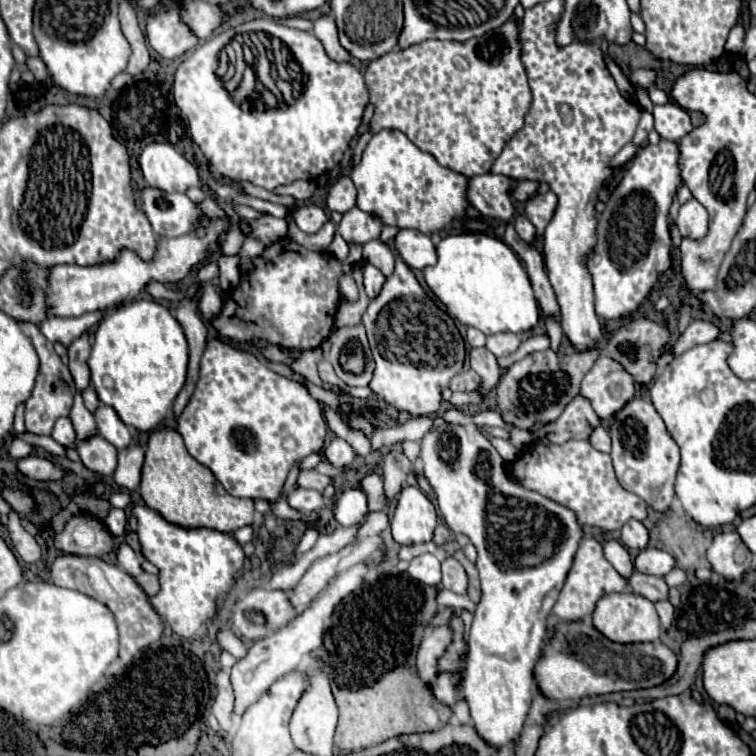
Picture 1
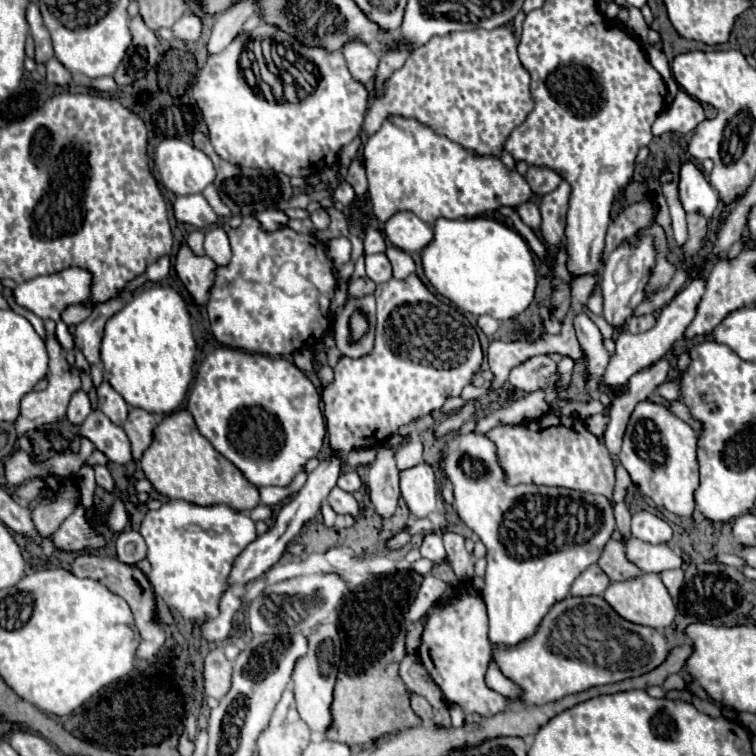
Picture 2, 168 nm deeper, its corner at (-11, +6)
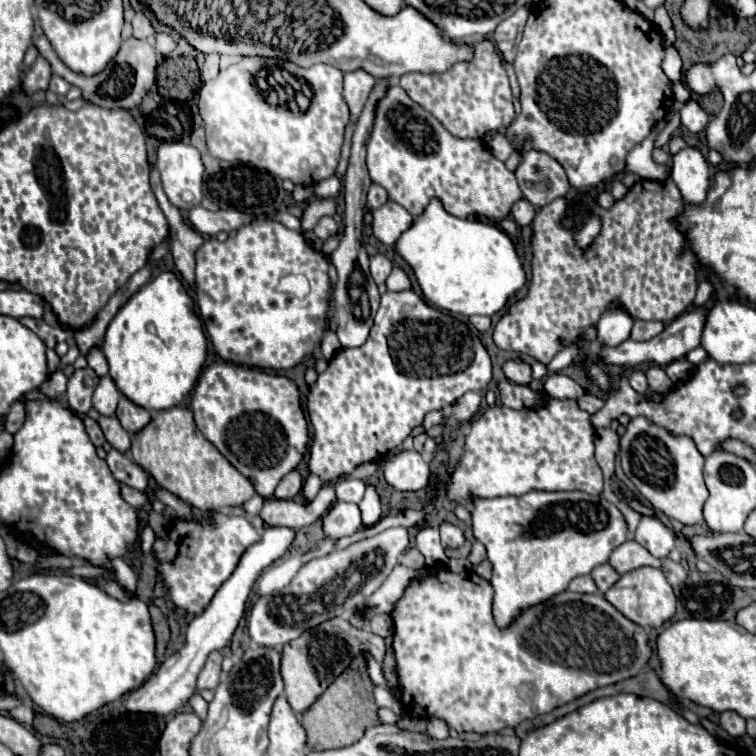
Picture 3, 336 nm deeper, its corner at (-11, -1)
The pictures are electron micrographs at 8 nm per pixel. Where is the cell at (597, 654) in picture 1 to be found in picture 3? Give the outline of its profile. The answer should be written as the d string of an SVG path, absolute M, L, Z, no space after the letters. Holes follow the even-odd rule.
M446 565L436 567L430 577L412 583L394 607L392 619L394 651L398 659L396 671L404 711L414 717L426 717L426 713L440 717L458 733L492 733L516 727L518 723L550 713L592 689L638 675L652 657L648 633L616 611L604 595L564 591L556 595L556 599L524 611L512 627L498 629L492 617L492 585L474 571L472 575L468 571L452 573Z

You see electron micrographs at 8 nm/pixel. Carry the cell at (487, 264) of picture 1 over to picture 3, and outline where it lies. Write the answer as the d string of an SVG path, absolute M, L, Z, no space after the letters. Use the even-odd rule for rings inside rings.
M432 199L424 215L416 217L394 247L414 269L424 297L452 313L492 317L526 285L522 261L512 239L502 229L482 221L452 217L438 199Z

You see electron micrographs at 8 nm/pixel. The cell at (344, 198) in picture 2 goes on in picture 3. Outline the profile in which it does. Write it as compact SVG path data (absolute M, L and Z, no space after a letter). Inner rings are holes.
M316 197L310 199L302 215L302 231L312 231L320 217L333 216L334 213L336 213L336 199L316 199Z

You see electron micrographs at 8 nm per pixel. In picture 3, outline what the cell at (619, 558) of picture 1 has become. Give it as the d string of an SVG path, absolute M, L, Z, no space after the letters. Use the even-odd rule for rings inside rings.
M634 371L634 373L630 375L630 385L632 385L632 389L634 389L636 393L642 393L642 395L650 391L648 379L646 379L646 375L644 375L642 371Z

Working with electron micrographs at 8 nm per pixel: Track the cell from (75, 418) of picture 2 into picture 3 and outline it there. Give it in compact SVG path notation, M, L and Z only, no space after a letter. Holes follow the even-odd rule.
M90 367L78 369L68 379L66 401L76 415L86 415L92 409L92 393L96 389L96 383L98 383L98 377Z

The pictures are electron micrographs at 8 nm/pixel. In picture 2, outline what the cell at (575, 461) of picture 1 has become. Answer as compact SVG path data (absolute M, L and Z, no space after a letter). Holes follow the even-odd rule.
M544 414L532 422L522 424L500 424L486 432L486 436L496 444L496 456L508 484L542 484L542 486L562 486L578 492L602 494L612 500L614 492L614 462L604 444L586 428L586 424L576 416L554 416Z

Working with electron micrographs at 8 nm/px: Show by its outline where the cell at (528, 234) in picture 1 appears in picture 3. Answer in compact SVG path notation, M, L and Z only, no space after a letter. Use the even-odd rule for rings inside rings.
M526 199L516 201L514 207L512 207L512 217L514 217L514 221L516 221L520 227L528 227L528 225L532 225L534 215L536 215L536 211L534 211L532 203L528 203Z

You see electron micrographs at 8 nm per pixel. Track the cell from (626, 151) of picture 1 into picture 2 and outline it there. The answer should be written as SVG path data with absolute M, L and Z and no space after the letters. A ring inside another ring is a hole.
M680 90L674 98L674 102L670 104L670 108L666 112L662 112L654 126L652 132L654 136L660 136L664 132L680 132L680 134L688 134L692 132L702 120L704 120L704 110L700 106L698 100L694 100L692 96L688 96L684 90Z

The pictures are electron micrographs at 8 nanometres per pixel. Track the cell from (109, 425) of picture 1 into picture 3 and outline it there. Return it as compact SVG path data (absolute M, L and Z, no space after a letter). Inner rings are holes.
M110 375L102 377L96 391L94 391L94 397L92 397L92 407L100 413L100 415L106 415L106 417L112 417L116 413L116 407L118 407L118 401L120 401L120 391L118 387L114 385L114 381L110 379Z

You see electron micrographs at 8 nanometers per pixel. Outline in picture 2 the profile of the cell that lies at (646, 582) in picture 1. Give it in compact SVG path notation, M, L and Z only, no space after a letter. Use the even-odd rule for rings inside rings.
M610 540L598 560L598 566L604 570L604 574L610 578L610 582L622 582L630 580L634 576L640 576L642 572L626 558L624 544L620 540Z

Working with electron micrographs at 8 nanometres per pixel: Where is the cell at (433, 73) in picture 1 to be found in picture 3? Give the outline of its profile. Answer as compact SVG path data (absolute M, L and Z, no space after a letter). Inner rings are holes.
M490 39L468 41L472 49L470 61L454 63L444 73L406 73L398 85L422 109L432 113L458 139L484 139L486 133L508 127L516 119L510 79L504 69L504 59Z

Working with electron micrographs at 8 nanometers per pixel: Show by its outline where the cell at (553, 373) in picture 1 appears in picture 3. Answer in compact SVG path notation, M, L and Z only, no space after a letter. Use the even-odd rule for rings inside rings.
M508 361L504 363L504 375L508 381L518 383L518 385L528 385L532 381L532 367L528 363L516 363L516 361Z

